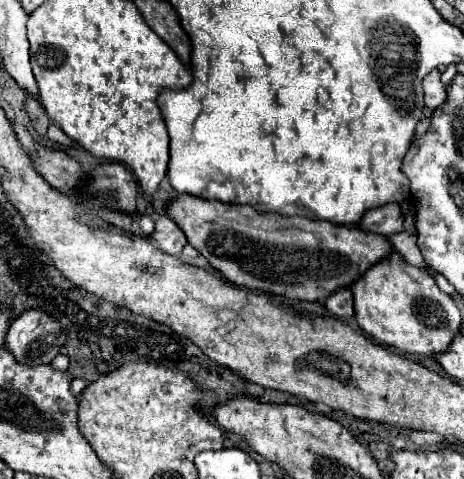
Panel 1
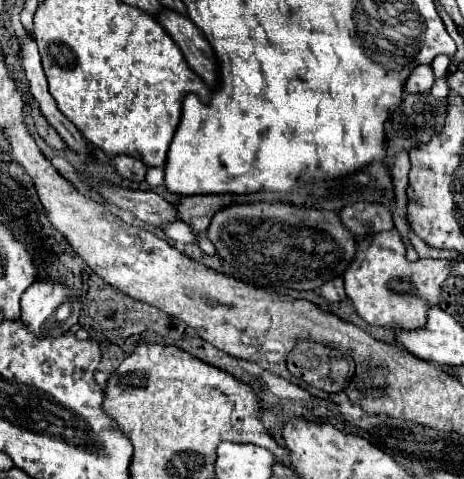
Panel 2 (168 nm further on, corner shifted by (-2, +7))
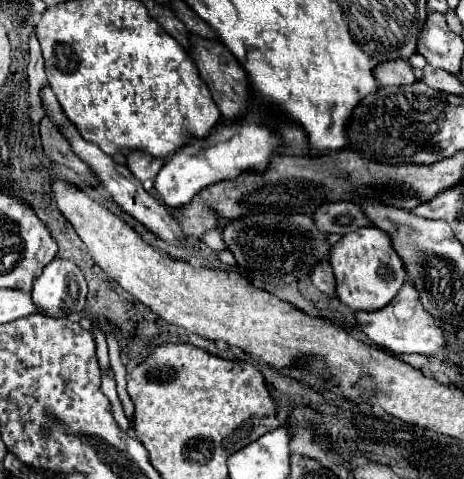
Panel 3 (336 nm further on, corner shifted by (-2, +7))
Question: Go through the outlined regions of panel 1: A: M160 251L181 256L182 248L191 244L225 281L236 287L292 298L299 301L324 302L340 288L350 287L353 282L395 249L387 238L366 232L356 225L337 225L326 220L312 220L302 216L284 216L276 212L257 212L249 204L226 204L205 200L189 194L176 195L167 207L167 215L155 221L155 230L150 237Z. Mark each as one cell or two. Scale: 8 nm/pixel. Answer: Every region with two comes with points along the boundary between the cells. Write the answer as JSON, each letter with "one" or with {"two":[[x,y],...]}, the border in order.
{"A":{"two":[[167,214],[180,228],[189,242]]}}

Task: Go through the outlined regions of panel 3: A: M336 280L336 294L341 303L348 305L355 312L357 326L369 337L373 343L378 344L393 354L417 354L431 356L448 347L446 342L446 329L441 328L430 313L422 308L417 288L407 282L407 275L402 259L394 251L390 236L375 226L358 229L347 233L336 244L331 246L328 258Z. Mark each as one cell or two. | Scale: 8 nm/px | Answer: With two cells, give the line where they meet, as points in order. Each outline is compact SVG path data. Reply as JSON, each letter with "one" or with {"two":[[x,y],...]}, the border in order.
{"A":{"two":[[406,281],[384,306],[375,310],[357,310],[355,312]]}}

